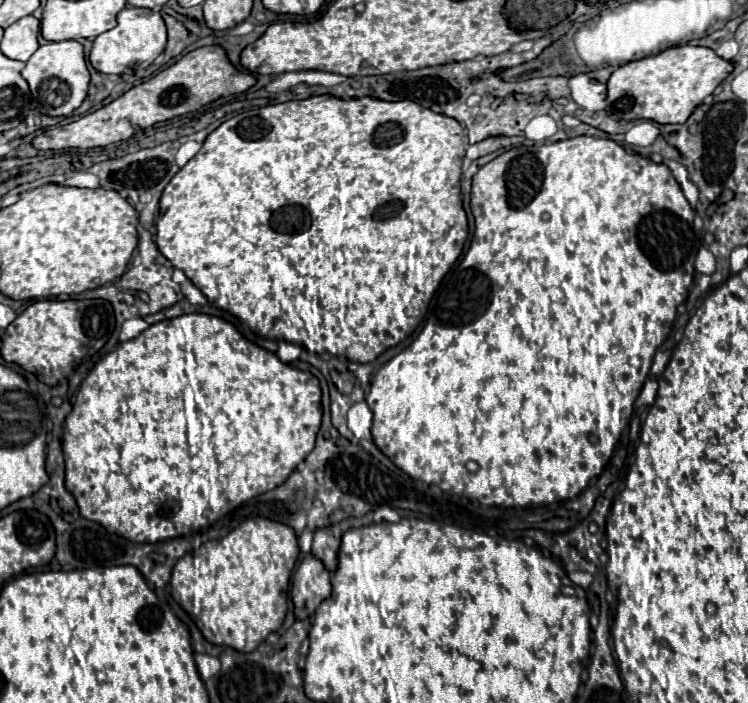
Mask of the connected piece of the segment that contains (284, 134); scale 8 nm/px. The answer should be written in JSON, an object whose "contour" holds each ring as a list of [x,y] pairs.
{"contour":[[[314,95],[314,97],[308,97],[304,101],[286,101],[286,103],[276,103],[276,105],[268,105],[268,107],[260,107],[260,109],[250,109],[250,111],[244,111],[244,113],[238,113],[234,115],[232,119],[224,121],[218,129],[214,129],[202,149],[170,179],[170,183],[166,185],[166,189],[162,191],[162,197],[160,197],[160,217],[156,219],[156,245],[160,249],[160,253],[176,267],[180,269],[204,295],[206,299],[236,315],[240,321],[244,321],[252,331],[268,337],[268,339],[282,339],[282,341],[290,341],[290,343],[298,343],[298,345],[304,345],[308,351],[312,353],[332,353],[332,355],[344,355],[346,359],[350,361],[356,361],[356,363],[370,363],[374,361],[382,351],[398,345],[400,341],[404,341],[408,335],[412,335],[420,321],[424,319],[426,315],[426,309],[428,309],[428,303],[432,299],[440,281],[444,279],[444,275],[450,271],[450,267],[456,263],[456,259],[460,257],[462,249],[464,249],[464,243],[466,243],[466,237],[468,237],[468,219],[466,219],[466,211],[462,207],[462,199],[460,199],[460,177],[462,177],[462,157],[466,153],[466,147],[468,147],[468,135],[466,135],[466,129],[452,117],[448,115],[442,115],[442,113],[432,113],[430,109],[424,109],[422,105],[414,103],[414,101],[380,101],[376,97],[362,97],[362,99],[340,99],[340,97],[334,97],[334,95]]]}

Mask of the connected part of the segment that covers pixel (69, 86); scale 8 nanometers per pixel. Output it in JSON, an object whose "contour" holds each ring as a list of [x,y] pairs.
{"contour":[[[58,41],[58,43],[44,43],[38,51],[26,61],[22,69],[22,77],[28,81],[32,97],[36,101],[36,109],[46,115],[66,117],[74,109],[78,109],[86,97],[90,73],[86,67],[84,51],[78,41]]]}

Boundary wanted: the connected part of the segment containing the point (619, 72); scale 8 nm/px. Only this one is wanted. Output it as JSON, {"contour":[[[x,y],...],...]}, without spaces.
{"contour":[[[678,45],[658,55],[620,65],[608,79],[606,111],[620,121],[652,119],[656,123],[684,123],[704,97],[732,73],[732,63],[708,47]]]}

